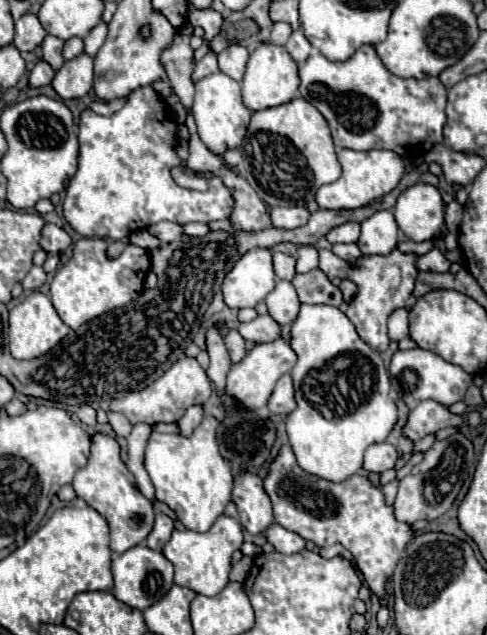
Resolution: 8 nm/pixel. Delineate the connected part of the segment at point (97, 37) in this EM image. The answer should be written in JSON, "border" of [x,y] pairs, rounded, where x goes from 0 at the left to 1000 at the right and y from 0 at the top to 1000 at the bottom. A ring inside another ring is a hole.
{"border":[[[203,36],[203,39],[191,43],[191,46],[183,49],[183,55],[170,61],[170,68],[175,68],[175,83],[179,83],[183,90],[195,90],[195,87],[199,87],[203,74],[207,74],[211,65],[216,65],[216,55],[220,55],[220,39],[216,39],[216,36]]]}

